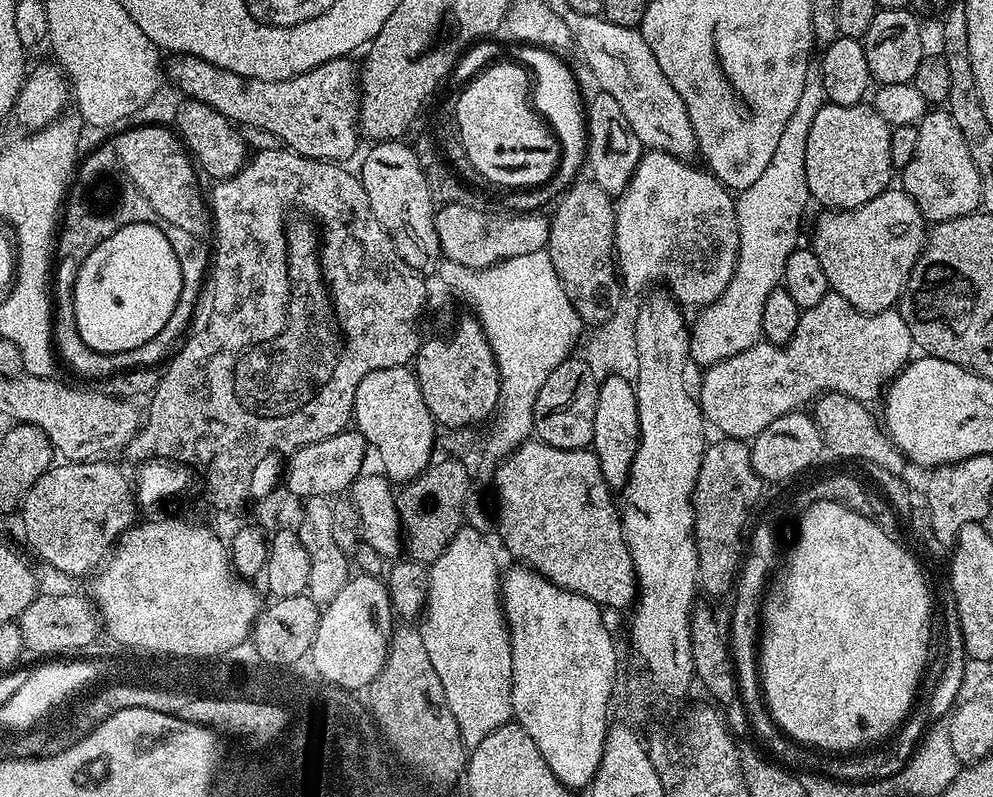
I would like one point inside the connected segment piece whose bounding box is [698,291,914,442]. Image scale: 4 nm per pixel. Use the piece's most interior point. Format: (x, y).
(837, 348)

